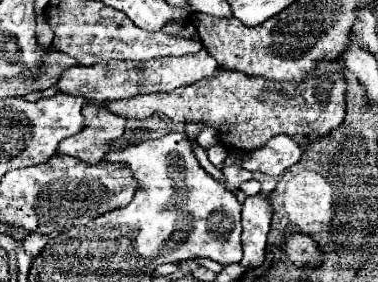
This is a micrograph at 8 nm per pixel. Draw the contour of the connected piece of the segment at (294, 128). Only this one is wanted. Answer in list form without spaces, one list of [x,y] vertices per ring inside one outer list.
[[[319,61],[301,85],[279,85],[261,77],[247,77],[239,71],[217,69],[215,77],[171,93],[151,93],[127,101],[107,101],[105,105],[111,113],[125,119],[147,119],[159,113],[167,115],[173,123],[205,123],[219,133],[219,139],[233,133],[233,151],[257,151],[275,135],[289,135],[295,143],[305,145],[327,137],[345,119],[347,85],[339,61]]]

